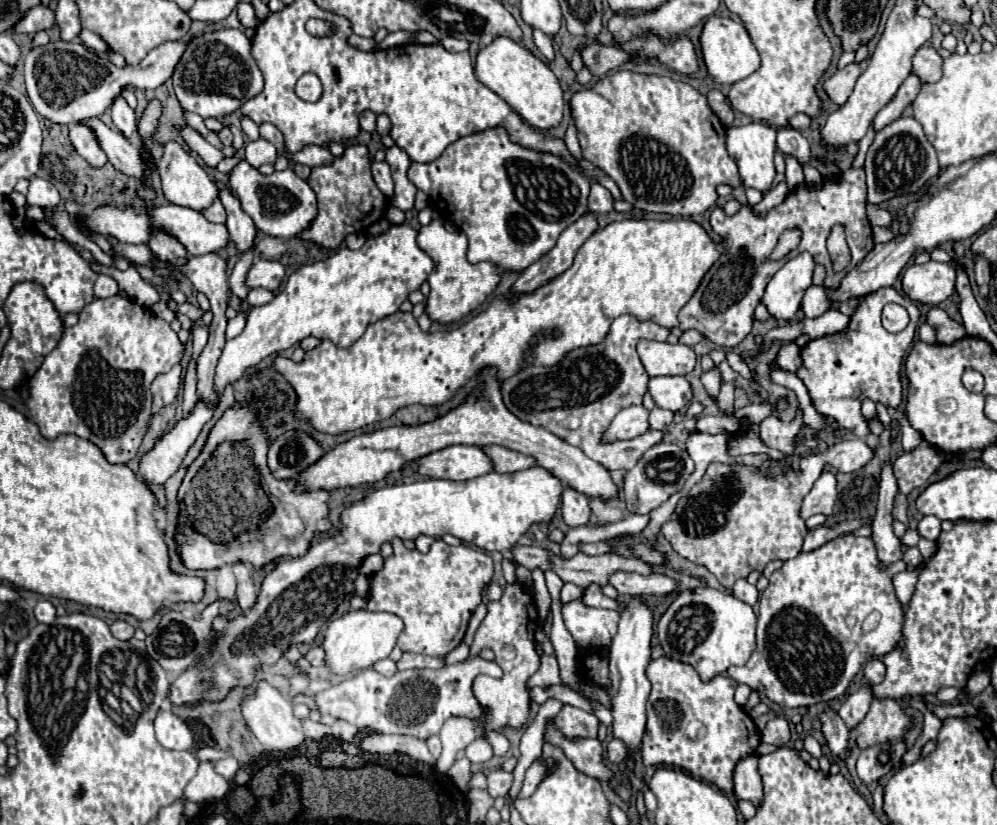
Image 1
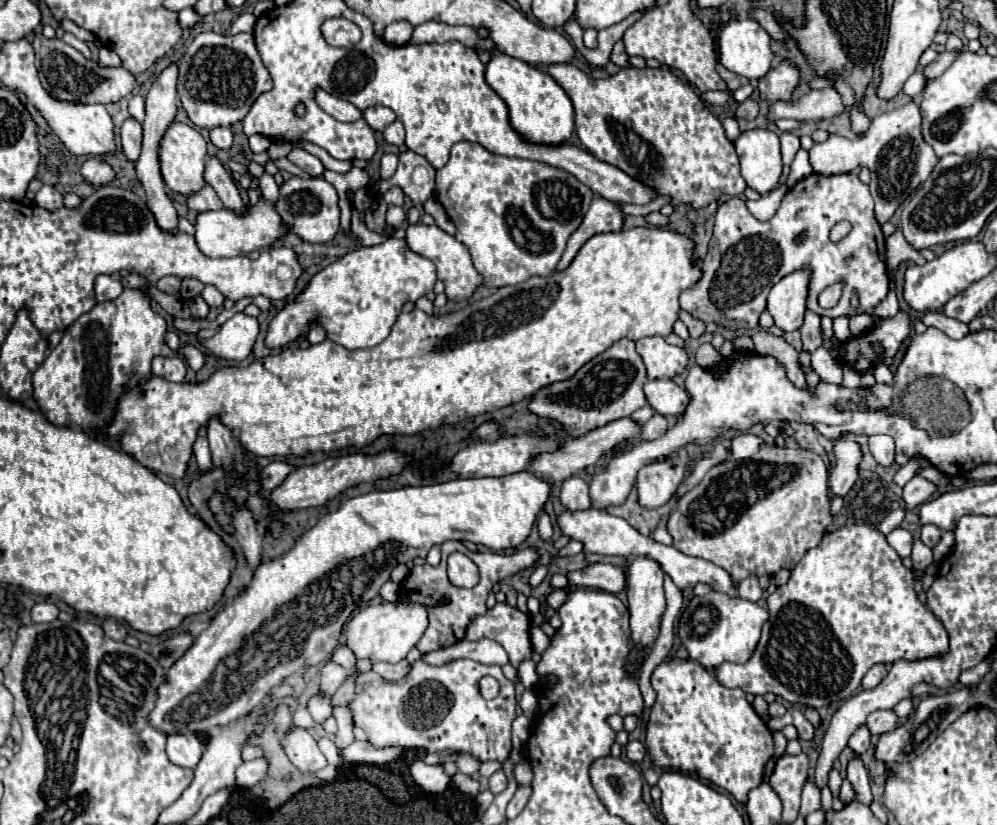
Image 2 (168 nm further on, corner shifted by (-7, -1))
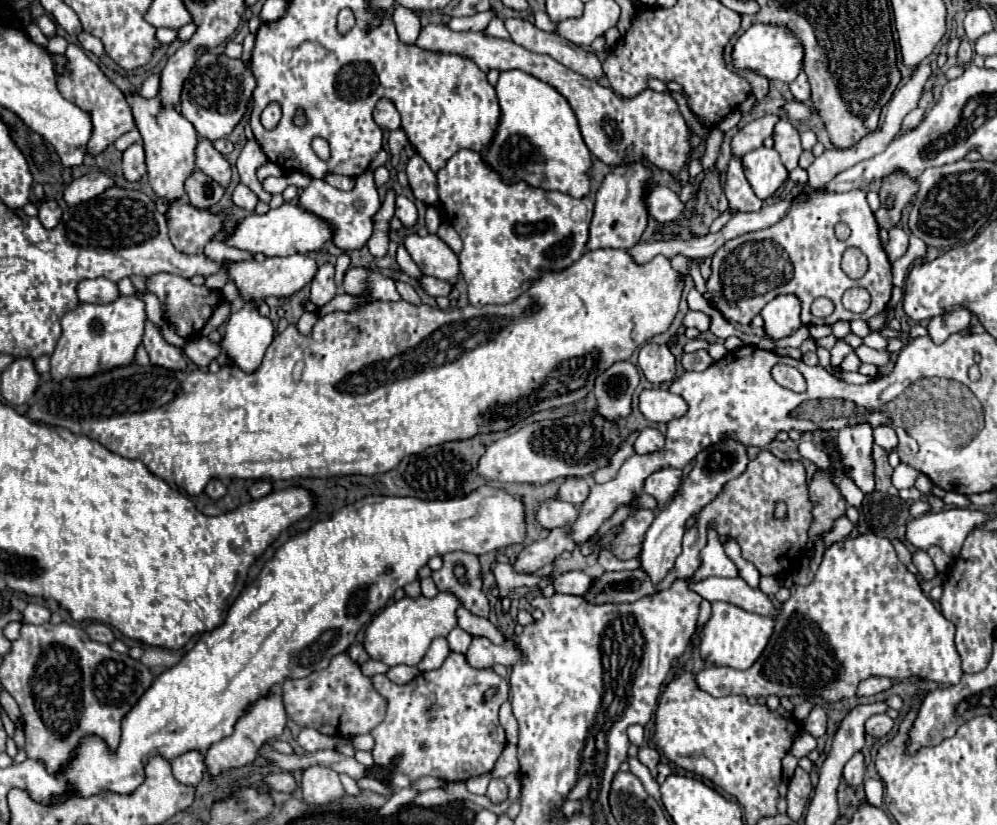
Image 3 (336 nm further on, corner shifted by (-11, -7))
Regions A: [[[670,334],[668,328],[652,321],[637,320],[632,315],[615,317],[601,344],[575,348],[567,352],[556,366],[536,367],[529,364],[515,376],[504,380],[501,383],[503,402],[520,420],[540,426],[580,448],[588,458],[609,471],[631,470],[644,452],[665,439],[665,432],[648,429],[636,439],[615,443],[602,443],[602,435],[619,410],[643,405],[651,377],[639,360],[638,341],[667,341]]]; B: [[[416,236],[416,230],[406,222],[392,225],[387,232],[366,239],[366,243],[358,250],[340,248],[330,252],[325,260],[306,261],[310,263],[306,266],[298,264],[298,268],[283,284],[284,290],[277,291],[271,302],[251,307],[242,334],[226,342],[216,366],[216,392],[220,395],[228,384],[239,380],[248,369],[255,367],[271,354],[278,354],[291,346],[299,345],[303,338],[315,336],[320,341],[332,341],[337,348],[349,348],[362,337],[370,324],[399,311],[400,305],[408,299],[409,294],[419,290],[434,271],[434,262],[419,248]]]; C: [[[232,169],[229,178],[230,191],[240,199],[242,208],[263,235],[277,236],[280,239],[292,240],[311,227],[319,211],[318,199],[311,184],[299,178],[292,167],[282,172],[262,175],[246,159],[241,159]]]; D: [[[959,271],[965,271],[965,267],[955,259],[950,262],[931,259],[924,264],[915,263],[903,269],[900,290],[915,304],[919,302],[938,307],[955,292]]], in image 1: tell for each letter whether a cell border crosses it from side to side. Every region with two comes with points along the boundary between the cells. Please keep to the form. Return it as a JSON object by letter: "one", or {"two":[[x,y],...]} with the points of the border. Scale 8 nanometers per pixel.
{"A":"one","B":"one","C":"one","D":"one"}

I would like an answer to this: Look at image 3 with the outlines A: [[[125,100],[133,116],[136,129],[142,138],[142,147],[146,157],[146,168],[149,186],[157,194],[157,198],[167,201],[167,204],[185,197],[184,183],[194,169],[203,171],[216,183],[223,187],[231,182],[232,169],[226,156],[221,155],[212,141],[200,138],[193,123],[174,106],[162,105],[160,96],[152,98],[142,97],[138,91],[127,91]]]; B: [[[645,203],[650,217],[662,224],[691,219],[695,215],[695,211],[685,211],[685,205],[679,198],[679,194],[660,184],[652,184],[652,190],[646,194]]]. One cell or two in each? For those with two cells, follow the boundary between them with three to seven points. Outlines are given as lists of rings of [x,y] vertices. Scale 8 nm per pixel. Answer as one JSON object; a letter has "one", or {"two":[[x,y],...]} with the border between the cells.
{"A":{"two":[[200,138],[194,149],[194,165],[196,167]]},"B":"one"}

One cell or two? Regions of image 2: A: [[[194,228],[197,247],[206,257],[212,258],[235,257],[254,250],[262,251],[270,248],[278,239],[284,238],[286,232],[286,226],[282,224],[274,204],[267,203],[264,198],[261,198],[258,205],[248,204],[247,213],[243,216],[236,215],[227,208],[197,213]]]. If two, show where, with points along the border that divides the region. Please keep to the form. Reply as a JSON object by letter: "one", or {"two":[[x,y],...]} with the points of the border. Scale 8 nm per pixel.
{"A":"one"}

